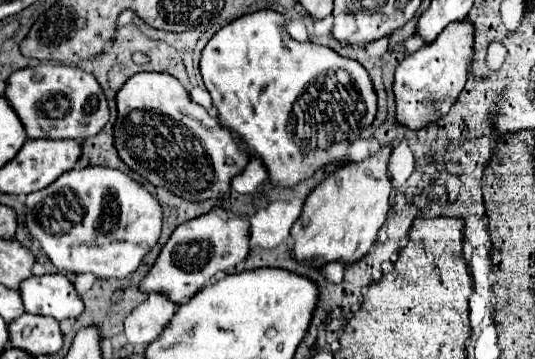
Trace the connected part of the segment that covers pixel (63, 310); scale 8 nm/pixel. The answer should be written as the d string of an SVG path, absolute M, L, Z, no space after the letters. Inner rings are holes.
M63 274L31 276L21 282L19 294L27 314L51 316L55 320L79 318L83 302Z

